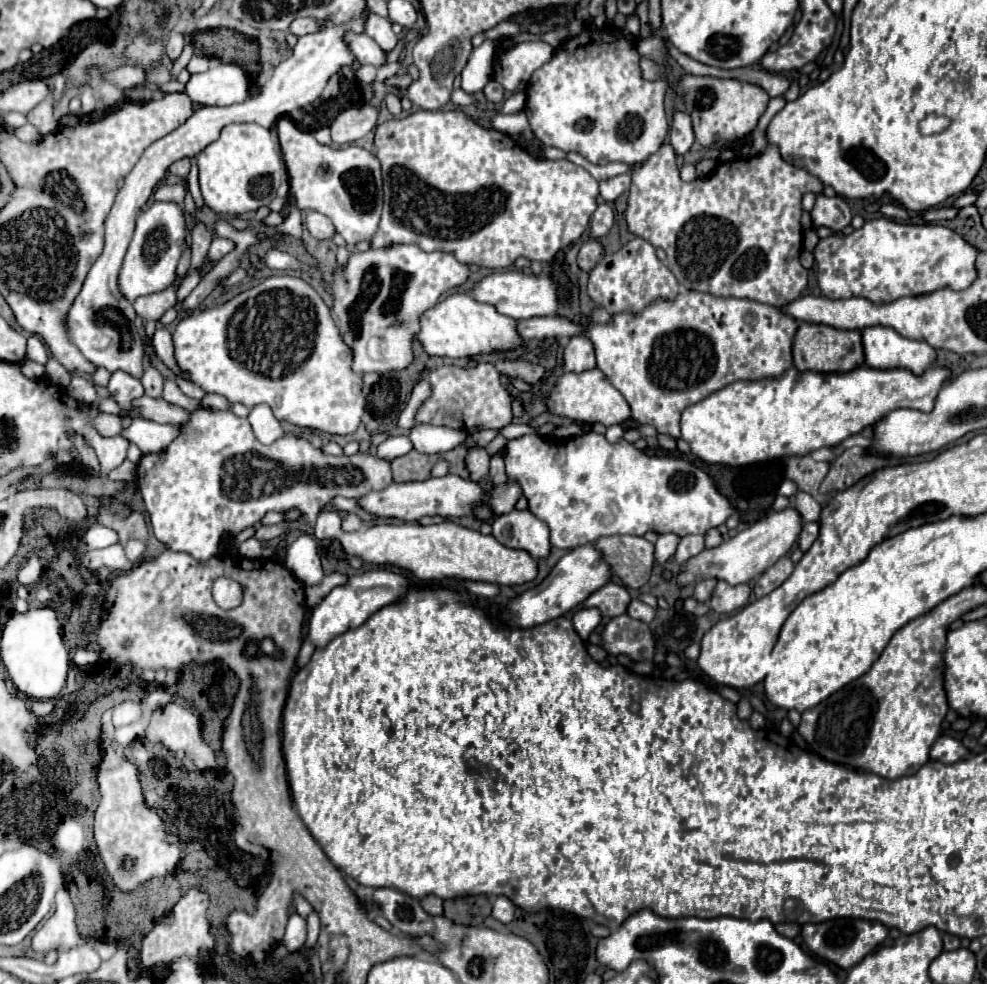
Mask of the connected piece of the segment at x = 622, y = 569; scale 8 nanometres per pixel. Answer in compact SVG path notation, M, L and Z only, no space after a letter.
M609 536L595 542L595 546L603 550L613 572L629 588L641 588L649 580L655 560L653 542L639 536Z

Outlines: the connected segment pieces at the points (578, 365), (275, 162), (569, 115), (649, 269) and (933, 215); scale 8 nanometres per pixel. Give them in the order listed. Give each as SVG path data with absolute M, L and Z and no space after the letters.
M573 336L565 346L565 372L585 372L595 368L593 342L585 336Z
M229 124L223 128L221 138L197 156L197 166L205 204L213 212L227 216L239 216L269 206L277 196L285 172L281 152L275 152L275 136L259 124Z
M627 16L625 30L613 34L593 26L587 26L579 36L569 38L555 56L539 68L527 84L527 104L525 112L533 134L545 144L559 148L563 152L577 152L593 164L599 162L623 162L637 164L645 162L653 152L657 152L667 136L669 124L665 114L665 80L647 82L639 72L639 52L635 48L639 40L639 20L637 16Z
M633 238L631 242L621 246L617 252L603 256L601 262L591 270L589 282L587 282L589 298L597 306L605 308L611 316L621 314L621 312L639 314L645 306L653 304L659 298L675 300L679 292L681 292L681 286L677 284L677 278L655 256L653 244L643 238Z
M933 208L933 210L925 210L923 212L923 220L925 222L939 222L939 220L951 220L957 216L957 208Z

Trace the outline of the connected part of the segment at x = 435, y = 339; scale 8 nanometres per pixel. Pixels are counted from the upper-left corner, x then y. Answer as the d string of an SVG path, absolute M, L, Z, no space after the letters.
M451 294L445 300L437 302L433 308L425 310L419 318L421 330L415 338L421 342L423 350L429 356L447 356L447 358L469 358L479 354L489 354L493 350L515 350L523 346L519 334L515 332L515 320L495 312L491 304L479 304L471 300L469 294Z

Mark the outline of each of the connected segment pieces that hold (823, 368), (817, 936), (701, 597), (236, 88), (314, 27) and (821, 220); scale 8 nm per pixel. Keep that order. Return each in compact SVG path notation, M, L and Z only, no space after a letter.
M801 324L793 338L793 366L801 372L849 372L863 364L861 332L839 332L823 324Z
M837 918L837 920L827 920L819 924L805 924L803 926L803 942L807 944L809 950L813 950L817 956L823 960L839 966L839 968L853 968L867 952L875 950L885 938L887 938L887 928L879 922L871 920L859 920L859 918Z
M703 580L703 584L697 584L695 586L695 600L697 602L709 602L711 594L715 590L715 580Z
M215 64L207 72L191 74L185 92L201 106L229 106L247 100L249 78L235 64Z
M297 18L289 26L289 32L293 32L295 36L311 34L311 32L317 32L317 30L319 30L319 24L313 18Z
M819 194L815 208L811 210L811 218L813 218L813 226L827 226L831 230L841 232L845 226L851 224L853 216L847 202L841 196L827 198Z

